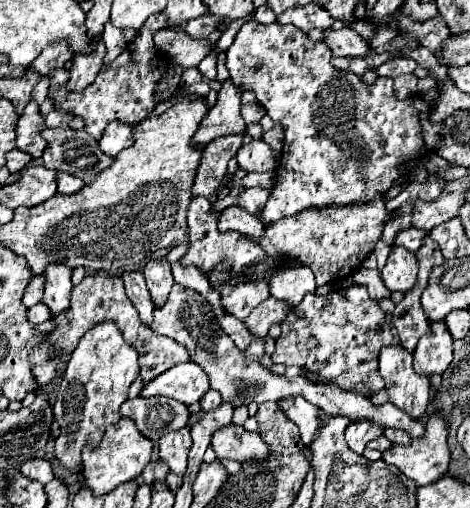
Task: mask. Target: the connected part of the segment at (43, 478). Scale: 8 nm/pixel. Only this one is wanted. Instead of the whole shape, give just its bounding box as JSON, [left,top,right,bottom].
[21,459,55,485]

